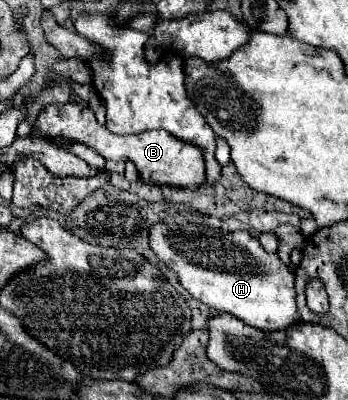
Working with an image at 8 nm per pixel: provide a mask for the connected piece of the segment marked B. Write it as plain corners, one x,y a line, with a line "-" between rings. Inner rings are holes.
67,102
67,104
51,104
43,108
37,114
37,120
31,128
33,138
67,138
69,142
75,144
85,144
87,148
95,150
101,154
105,160
113,162
133,162
137,168
137,174
145,184
151,186
165,186
167,182
179,182
181,186
201,186
205,180
205,164
203,164
203,154
197,146
183,144
175,136
163,132
163,130
151,130
151,132
141,132
141,134
131,134
131,136
117,136
111,134
105,126
101,126
91,108
79,106
77,102

